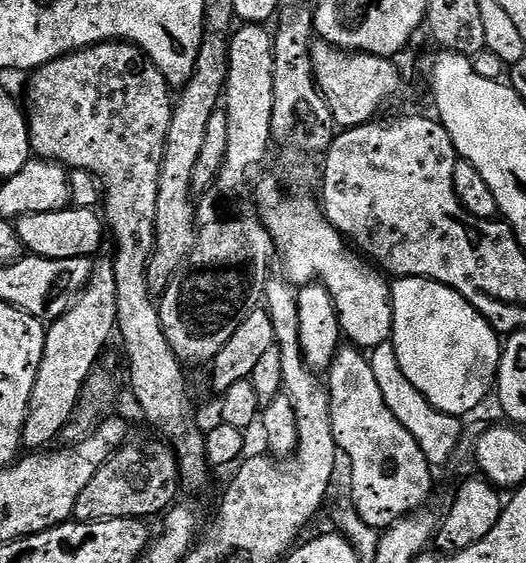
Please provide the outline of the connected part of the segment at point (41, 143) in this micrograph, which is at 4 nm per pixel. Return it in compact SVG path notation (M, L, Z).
M113 41L111 43L99 43L93 47L87 47L81 51L75 51L69 55L58 57L46 65L36 68L31 72L30 79L32 84L28 87L28 99L32 104L27 104L26 118L28 120L28 136L32 142L33 156L49 159L51 163L60 163L63 167L73 171L88 171L102 181L102 203L106 208L108 206L108 215L106 211L106 223L110 228L110 235L116 238L116 259L111 260L114 269L114 285L116 286L116 296L118 297L118 317L116 326L118 335L124 338L124 351L128 354L128 375L132 378L132 395L136 398L136 403L140 406L140 411L161 431L163 438L170 441L170 446L176 452L176 461L180 464L180 481L185 488L196 491L199 487L204 487L208 483L208 474L210 468L208 465L207 445L204 443L205 432L196 428L196 419L192 416L192 399L188 396L188 383L184 380L185 368L179 357L175 355L173 349L166 339L166 333L163 332L162 321L160 320L160 308L157 300L154 298L154 292L148 288L148 266L152 260L152 254L156 248L156 214L158 213L158 187L160 174L162 173L164 150L170 133L170 121L174 110L174 95L170 90L166 77L150 61L148 54L140 47L135 47L132 43L123 41Z

